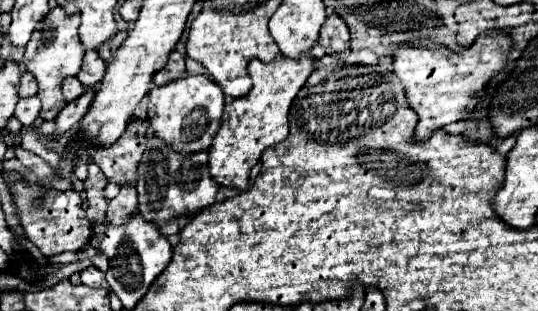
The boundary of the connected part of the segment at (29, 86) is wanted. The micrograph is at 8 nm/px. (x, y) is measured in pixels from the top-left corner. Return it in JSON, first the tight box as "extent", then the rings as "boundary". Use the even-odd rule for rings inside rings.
{"extent":[20,72,38,98],"boundary":[[[24,72],[22,74],[22,80],[20,80],[20,96],[26,98],[26,96],[36,96],[38,92],[38,84],[36,84],[36,78],[30,74],[30,72]]]}

